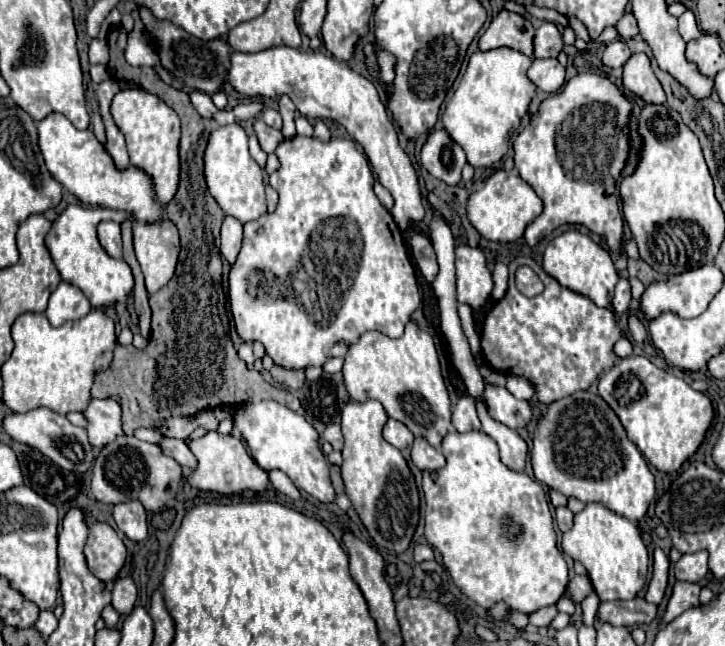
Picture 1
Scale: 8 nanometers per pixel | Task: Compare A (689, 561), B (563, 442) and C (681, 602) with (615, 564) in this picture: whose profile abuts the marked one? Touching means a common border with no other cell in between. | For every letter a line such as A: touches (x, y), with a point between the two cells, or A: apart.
A: apart
B: touches (612, 511)
C: apart

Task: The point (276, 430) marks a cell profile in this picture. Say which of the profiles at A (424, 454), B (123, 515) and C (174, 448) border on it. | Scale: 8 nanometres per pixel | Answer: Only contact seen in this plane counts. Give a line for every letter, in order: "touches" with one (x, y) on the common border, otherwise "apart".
A: apart
B: apart
C: apart

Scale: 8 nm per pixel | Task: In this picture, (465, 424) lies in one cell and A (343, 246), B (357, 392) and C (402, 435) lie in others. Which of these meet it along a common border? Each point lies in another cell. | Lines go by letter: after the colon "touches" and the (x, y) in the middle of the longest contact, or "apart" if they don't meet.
A: apart
B: touches (451, 417)
C: apart

